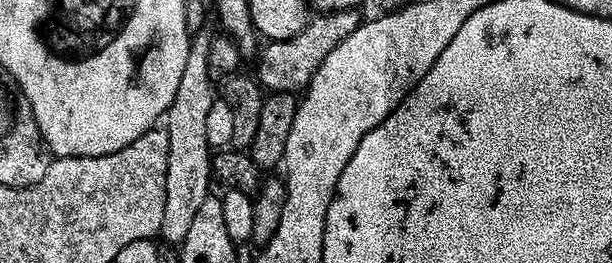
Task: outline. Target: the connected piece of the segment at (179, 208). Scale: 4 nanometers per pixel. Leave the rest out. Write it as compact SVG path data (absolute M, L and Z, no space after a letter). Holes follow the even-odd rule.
M206 31L192 38L187 55L187 71L179 83L175 103L167 114L167 132L169 135L169 162L167 163L167 187L165 188L165 210L160 236L165 237L166 246L180 247L185 244L191 226L203 203L211 195L209 180L215 177L213 167L214 154L207 143L207 119L215 100L215 79L209 71L207 58L211 56L211 43L214 34ZM214 85L214 89L213 89ZM174 245L174 246L173 246Z

